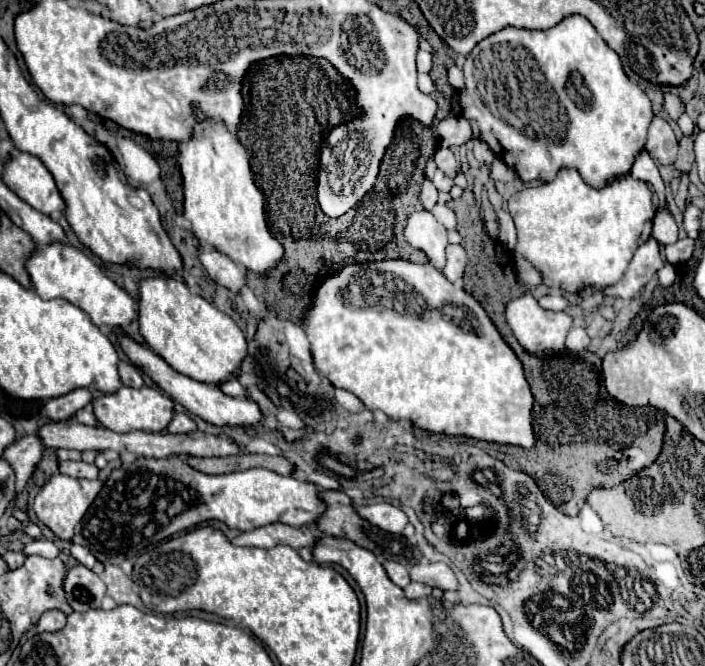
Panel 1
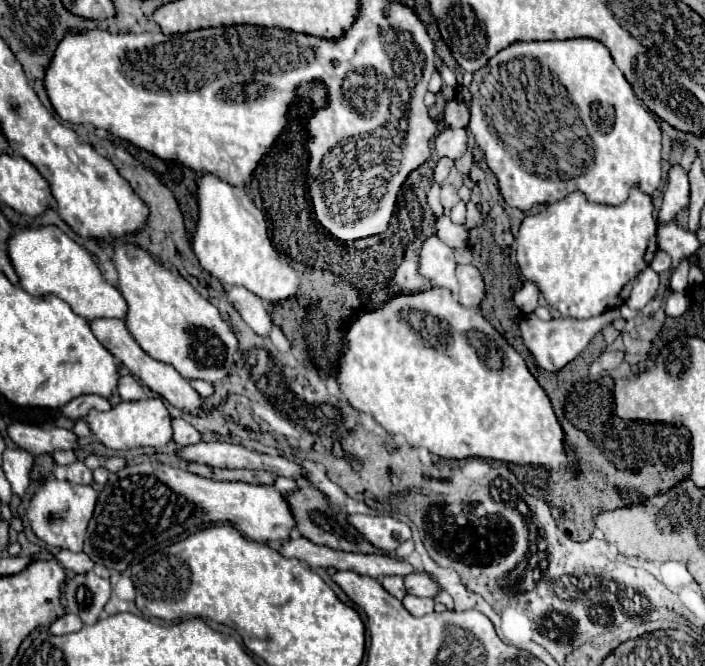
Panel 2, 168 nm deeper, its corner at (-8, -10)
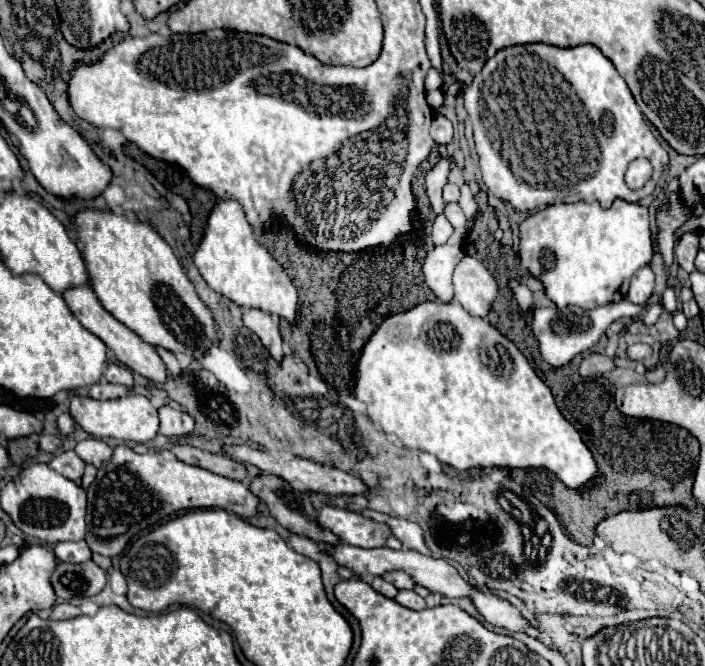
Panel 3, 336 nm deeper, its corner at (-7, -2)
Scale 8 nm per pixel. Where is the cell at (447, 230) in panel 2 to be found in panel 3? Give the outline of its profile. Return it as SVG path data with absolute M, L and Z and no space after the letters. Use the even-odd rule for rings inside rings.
M444 214L436 216L434 226L432 226L432 240L434 240L434 244L444 244L452 234L454 234L454 226L448 222L448 218Z

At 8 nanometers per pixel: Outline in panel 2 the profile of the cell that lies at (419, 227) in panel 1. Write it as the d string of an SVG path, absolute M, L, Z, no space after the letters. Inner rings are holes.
M435 234L425 240L421 248L421 262L419 272L439 288L447 288L453 294L457 294L459 284L455 278L455 260L453 260L453 248L449 248L445 242L441 242Z

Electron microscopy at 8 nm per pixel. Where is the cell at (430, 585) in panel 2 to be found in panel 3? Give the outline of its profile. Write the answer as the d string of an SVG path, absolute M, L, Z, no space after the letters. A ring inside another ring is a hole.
M386 572L384 578L388 582L392 582L398 590L414 590L414 580L410 576L406 576L406 572Z

